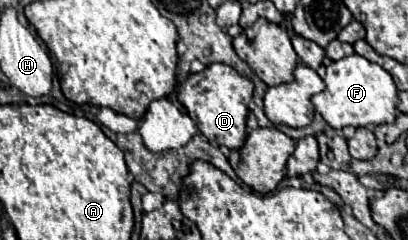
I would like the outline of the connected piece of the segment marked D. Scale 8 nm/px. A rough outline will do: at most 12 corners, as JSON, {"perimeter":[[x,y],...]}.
{"perimeter":[[208,64],[178,100],[208,142],[238,150],[252,82]]}

